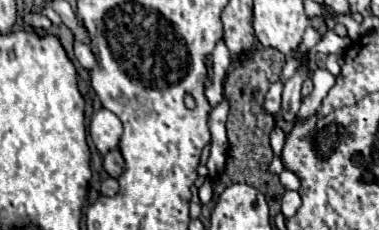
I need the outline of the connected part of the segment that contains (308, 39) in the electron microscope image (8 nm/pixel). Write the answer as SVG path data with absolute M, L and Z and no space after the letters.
M309 26L309 28L305 30L305 34L303 34L303 42L301 42L299 50L301 50L301 52L311 50L311 48L315 48L315 46L317 46L317 42L319 42L319 40L321 40L321 32L319 32L317 28Z

